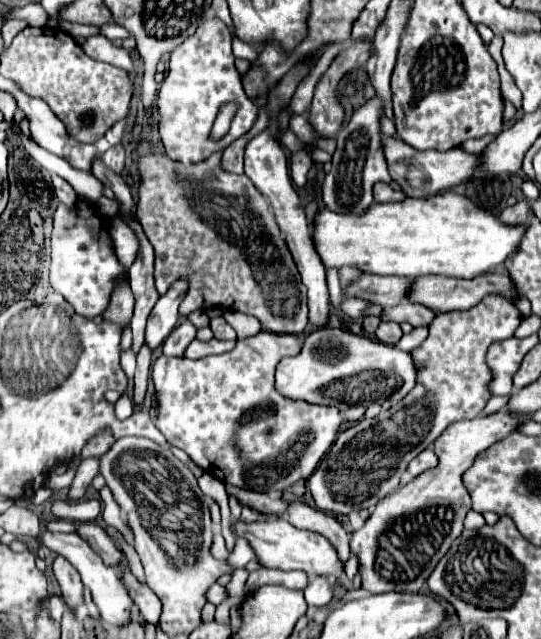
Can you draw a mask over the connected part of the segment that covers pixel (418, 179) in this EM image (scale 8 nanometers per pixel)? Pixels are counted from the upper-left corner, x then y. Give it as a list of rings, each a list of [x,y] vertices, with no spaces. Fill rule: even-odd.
[[[383,134],[383,152],[387,158],[387,168],[391,178],[401,186],[401,190],[409,198],[429,198],[435,196],[437,192],[449,190],[451,186],[465,182],[477,164],[477,156],[465,154],[461,148],[453,148],[447,152],[437,152],[437,150],[421,152],[401,142],[397,136],[385,136],[385,134]]]

